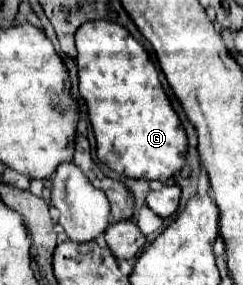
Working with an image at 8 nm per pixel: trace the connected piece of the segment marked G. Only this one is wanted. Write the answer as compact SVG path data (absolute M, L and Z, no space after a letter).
M112 21L84 23L76 31L76 47L80 95L86 99L88 105L88 117L96 137L98 159L110 169L134 179L156 179L164 183L166 179L174 177L186 163L188 141L186 133L180 127L180 119L158 81L158 71L150 61L148 51L122 25Z

